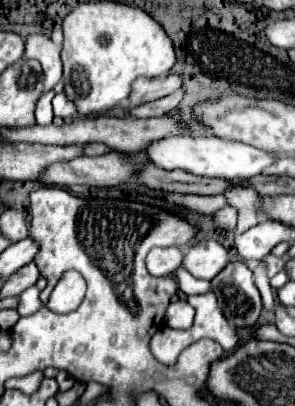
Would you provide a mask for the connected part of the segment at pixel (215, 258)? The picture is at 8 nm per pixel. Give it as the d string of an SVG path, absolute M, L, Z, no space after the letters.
M204 239L186 249L182 267L196 279L214 279L228 263L228 251L214 239Z

